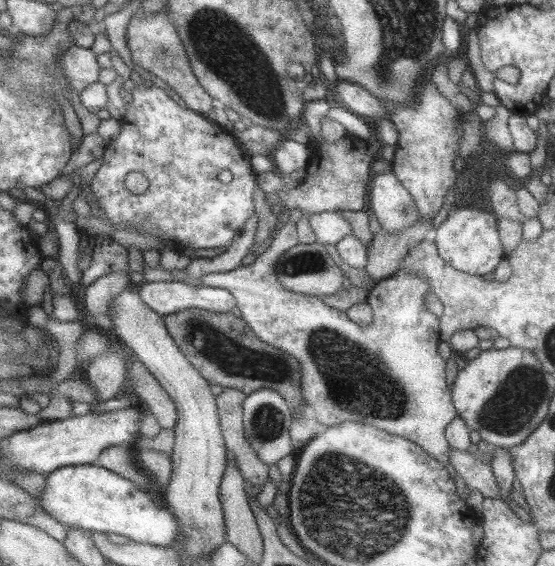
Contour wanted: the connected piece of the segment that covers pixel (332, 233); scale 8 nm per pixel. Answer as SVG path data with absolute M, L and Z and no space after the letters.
M337 211L309 214L311 230L322 245L337 244L345 235L352 234L351 227Z

